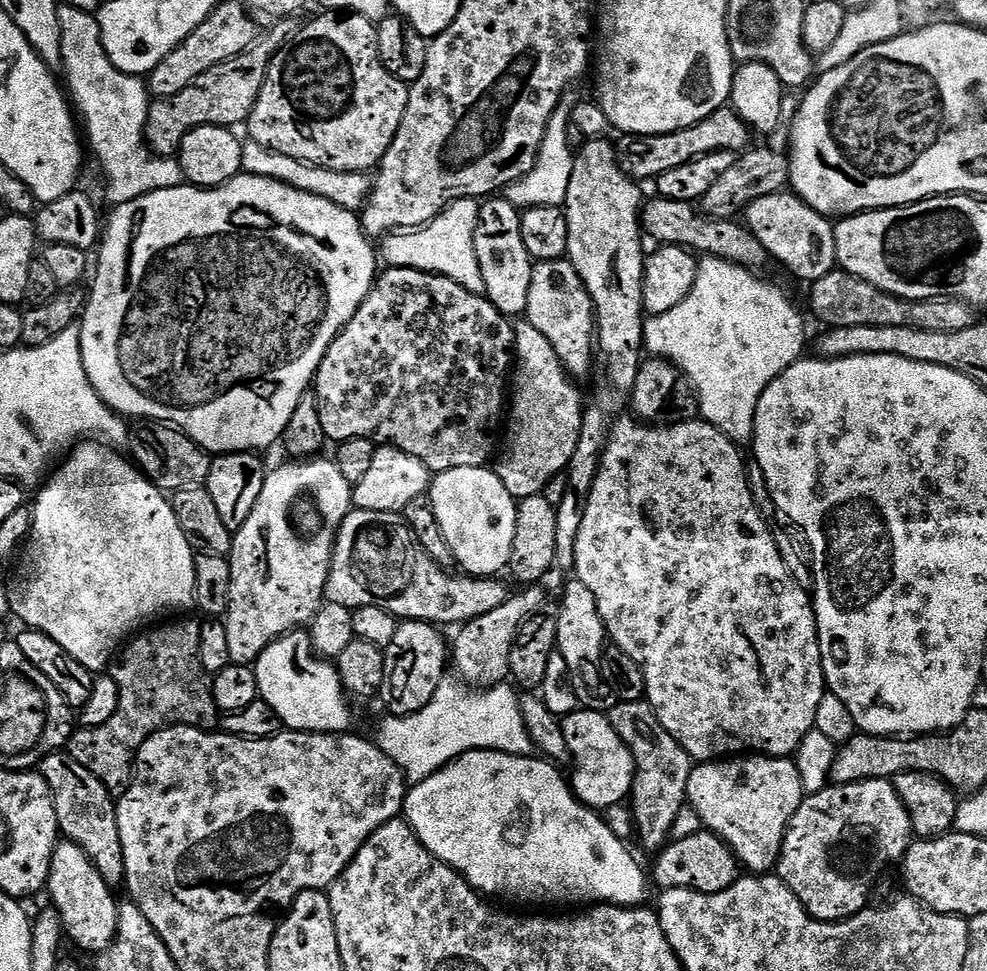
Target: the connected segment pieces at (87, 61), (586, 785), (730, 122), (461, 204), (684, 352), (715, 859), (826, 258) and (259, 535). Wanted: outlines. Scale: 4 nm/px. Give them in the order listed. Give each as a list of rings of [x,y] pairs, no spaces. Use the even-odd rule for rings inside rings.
[[[61,3],[58,7],[58,26],[60,63],[62,73],[68,79],[66,88],[75,111],[82,117],[87,147],[88,144],[92,147],[93,154],[104,167],[109,205],[125,204],[154,190],[181,187],[179,159],[157,158],[146,147],[144,127],[150,107],[147,83],[139,76],[126,75],[114,66],[114,62],[110,62],[102,46],[99,19],[91,12],[74,10],[74,6]]]
[[[577,710],[563,717],[562,725],[566,745],[572,755],[570,787],[580,801],[593,810],[605,810],[615,804],[625,803],[632,795],[636,767],[630,750],[622,742],[622,738],[618,738],[607,715]]]
[[[725,106],[714,110],[714,114],[697,120],[696,124],[689,128],[674,130],[666,134],[654,134],[653,136],[624,134],[619,139],[615,141],[616,157],[622,170],[637,182],[645,182],[644,180],[652,182],[662,174],[666,174],[670,170],[678,170],[678,166],[691,160],[697,160],[698,157],[711,152],[739,154],[753,143],[754,133],[746,122],[742,122],[740,115],[731,106]]]
[[[456,200],[423,228],[392,234],[383,241],[382,260],[390,268],[417,268],[458,282],[466,290],[483,293],[484,283],[474,250],[474,230],[480,213],[476,200]]]
[[[706,256],[699,261],[696,270],[696,281],[694,282],[694,290],[690,290],[690,294],[686,294],[686,298],[682,298],[682,302],[678,302],[678,306],[674,306],[674,310],[666,310],[666,314],[661,316],[653,316],[647,321],[644,329],[644,345],[653,357],[668,361],[687,376],[693,388],[696,390],[696,397],[700,399],[700,416],[713,424],[722,434],[726,434],[738,446],[751,445],[756,434],[756,411],[758,410],[758,402],[762,398],[762,394],[766,390],[766,386],[770,386],[770,382],[774,382],[774,378],[778,378],[784,370],[790,365],[796,363],[805,355],[804,352],[804,320],[800,317],[798,309],[792,305],[792,300],[780,288],[775,288],[768,280],[763,280],[763,275],[757,274],[751,268],[745,268],[742,264],[734,264],[731,260],[719,260],[717,256]]]
[[[703,830],[688,838],[673,839],[664,845],[655,857],[656,865],[650,868],[650,880],[657,884],[657,889],[681,888],[702,894],[718,894],[739,880],[742,865],[732,853],[732,848],[720,836]]]
[[[791,191],[775,192],[750,202],[746,209],[746,226],[756,235],[769,257],[789,268],[800,280],[811,282],[837,271],[836,229],[829,217],[818,214],[802,197]]]
[[[313,458],[287,462],[264,477],[262,494],[250,518],[232,537],[230,566],[230,602],[223,617],[230,642],[230,658],[234,664],[255,665],[257,658],[273,640],[288,632],[303,629],[316,617],[320,605],[325,603],[326,582],[332,569],[332,555],[336,549],[336,535],[348,517],[352,503],[353,485],[346,482],[335,459]]]

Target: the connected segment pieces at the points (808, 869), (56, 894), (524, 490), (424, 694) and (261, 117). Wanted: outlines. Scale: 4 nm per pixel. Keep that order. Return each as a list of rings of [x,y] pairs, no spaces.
[[[891,779],[863,780],[857,784],[836,784],[821,792],[805,795],[794,818],[784,833],[778,875],[780,881],[790,886],[792,893],[802,902],[815,920],[831,922],[849,920],[861,910],[869,907],[872,887],[880,871],[895,858],[903,858],[914,843],[910,814],[898,798],[898,790]]]
[[[61,839],[57,843],[52,861],[50,874],[46,885],[47,895],[52,895],[51,907],[55,908],[62,918],[64,933],[82,950],[99,954],[112,945],[117,934],[118,900],[115,900],[113,889],[106,886],[102,874],[86,858],[86,850],[74,842]]]
[[[530,326],[523,327],[515,329],[516,347],[514,371],[510,376],[510,407],[506,412],[506,431],[502,436],[502,451],[498,456],[500,465],[495,465],[494,468],[502,486],[506,486],[506,490],[510,490],[510,494],[517,501],[541,495],[550,478],[567,469],[578,444],[586,407],[586,400],[580,397],[580,392],[576,389],[577,381],[564,371],[558,354],[554,354],[554,346],[550,346],[550,342],[540,331]]]
[[[405,620],[400,623],[394,634],[394,642],[390,642],[384,654],[386,662],[386,674],[380,687],[380,696],[384,704],[389,708],[392,716],[409,716],[430,698],[434,698],[434,690],[446,678],[447,670],[450,668],[450,648],[444,644],[444,636],[439,627],[428,624],[425,620]]]
[[[328,10],[316,16],[308,25],[273,56],[258,102],[246,121],[251,143],[261,144],[278,154],[286,154],[303,164],[329,168],[335,172],[367,173],[379,165],[390,150],[402,114],[406,114],[409,85],[404,84],[390,70],[382,66],[378,54],[376,24],[365,16],[337,14]]]

